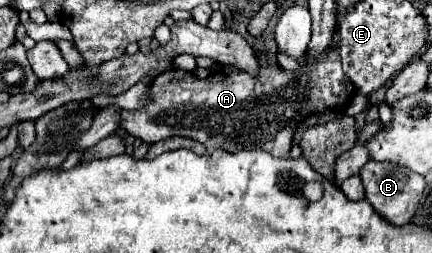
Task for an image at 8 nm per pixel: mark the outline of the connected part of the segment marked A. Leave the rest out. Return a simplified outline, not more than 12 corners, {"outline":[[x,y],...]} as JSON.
{"outline":[[332,45],[294,73],[172,67],[118,129],[286,157],[310,113],[356,95]]}

